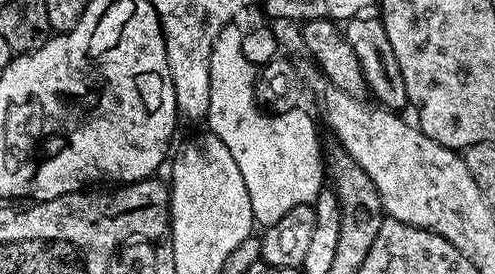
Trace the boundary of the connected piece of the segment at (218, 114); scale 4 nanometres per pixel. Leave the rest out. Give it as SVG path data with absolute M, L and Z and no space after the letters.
M233 23L224 28L218 35L218 39L214 43L214 51L210 55L210 107L208 108L208 116L206 118L206 125L218 139L222 141L230 149L230 153L234 155L234 160L238 163L238 168L242 171L242 177L246 183L246 191L249 192L250 207L253 208L253 219L255 224L260 227L267 227L278 223L278 219L282 219L282 215L286 215L286 211L290 211L299 205L312 205L316 197L320 194L320 190L326 185L326 157L322 152L320 153L320 137L316 134L316 125L312 122L312 117L308 113L303 113L303 108L297 107L291 109L289 113L278 113L269 115L258 104L256 99L256 79L258 76L257 66L252 65L246 59L246 55L242 53L242 45L244 43L244 33L239 29L239 24Z

